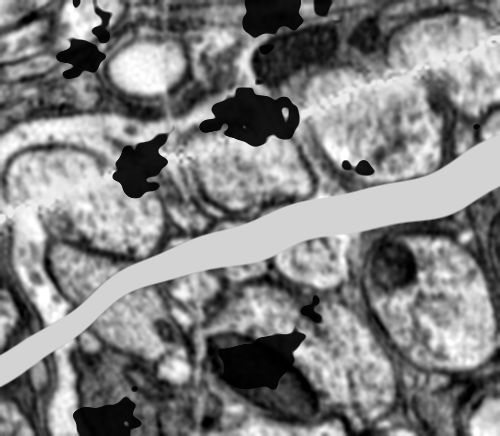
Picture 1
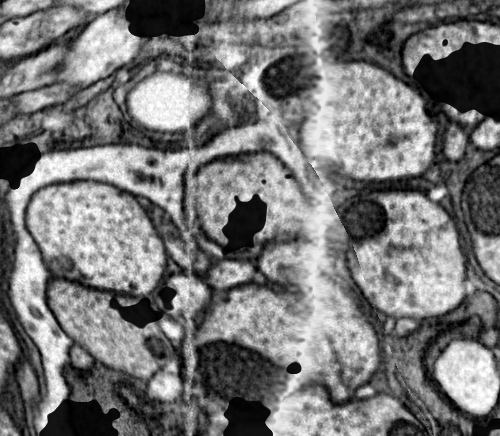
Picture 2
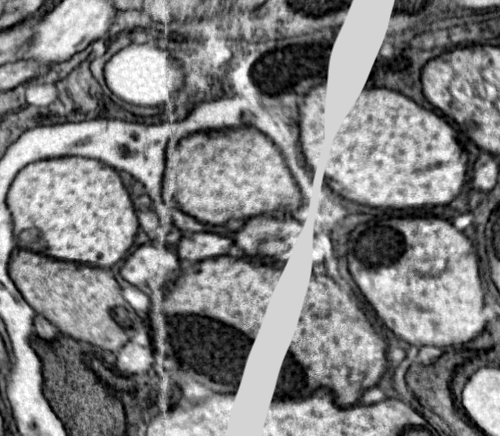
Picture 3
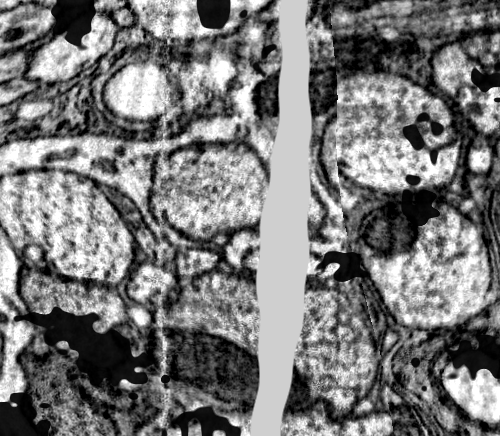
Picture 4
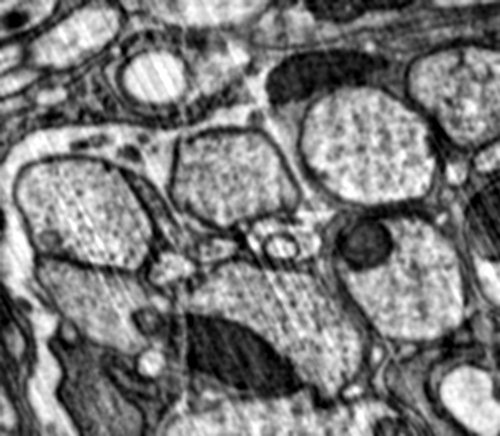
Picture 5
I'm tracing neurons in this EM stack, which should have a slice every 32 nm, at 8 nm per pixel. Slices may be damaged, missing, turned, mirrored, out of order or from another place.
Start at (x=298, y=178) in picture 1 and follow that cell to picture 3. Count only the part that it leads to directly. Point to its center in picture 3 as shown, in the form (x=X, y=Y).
(x=223, y=175)

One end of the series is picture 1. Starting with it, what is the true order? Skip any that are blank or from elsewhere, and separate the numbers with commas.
1, 2, 3, 4, 5

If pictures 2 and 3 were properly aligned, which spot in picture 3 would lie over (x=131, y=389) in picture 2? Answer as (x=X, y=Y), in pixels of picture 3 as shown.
(x=103, y=361)

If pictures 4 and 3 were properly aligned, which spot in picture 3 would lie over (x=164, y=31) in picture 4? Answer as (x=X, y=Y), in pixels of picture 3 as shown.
(x=161, y=14)

